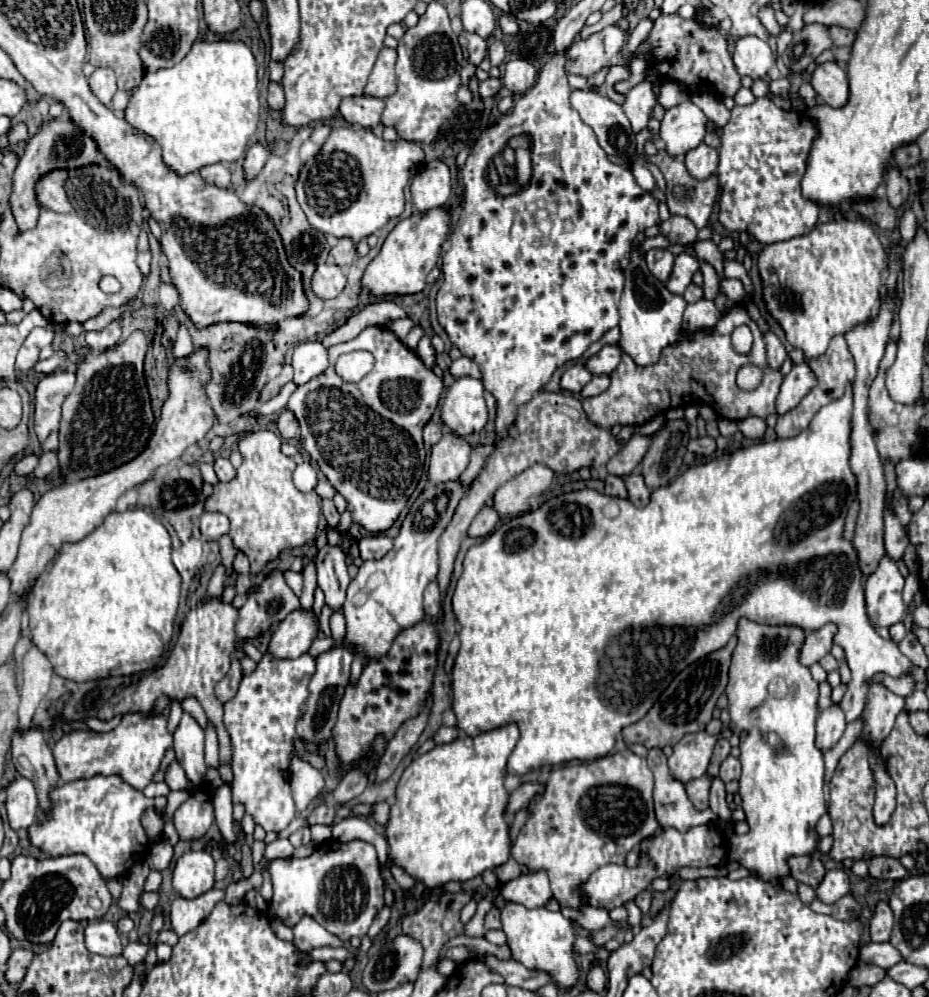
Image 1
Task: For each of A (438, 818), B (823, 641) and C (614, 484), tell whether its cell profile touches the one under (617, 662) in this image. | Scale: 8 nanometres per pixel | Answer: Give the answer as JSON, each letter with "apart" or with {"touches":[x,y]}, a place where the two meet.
{"A":{"touches":[496,728]},"B":{"touches":[823,625]},"C":{"touches":[615,496]}}

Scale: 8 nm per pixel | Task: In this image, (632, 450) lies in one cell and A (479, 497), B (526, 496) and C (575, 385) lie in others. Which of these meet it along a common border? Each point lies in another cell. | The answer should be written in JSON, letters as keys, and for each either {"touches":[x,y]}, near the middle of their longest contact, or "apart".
{"A":{"touches":[613,455]},"B":"apart","C":"apart"}

